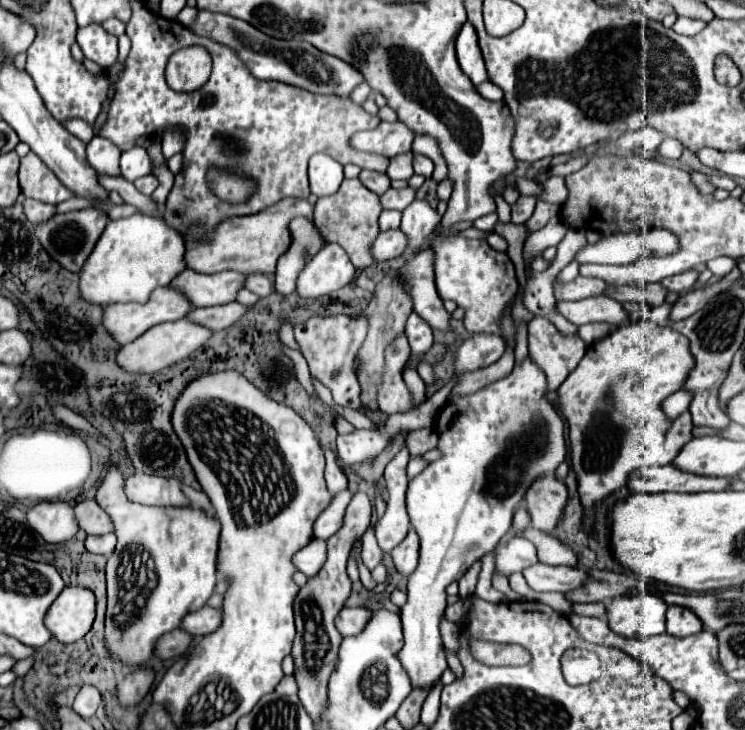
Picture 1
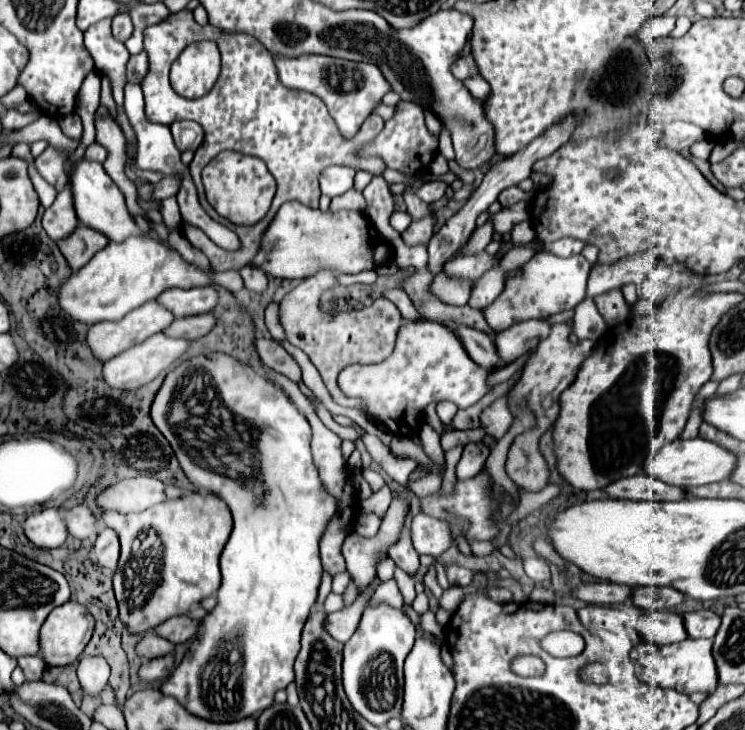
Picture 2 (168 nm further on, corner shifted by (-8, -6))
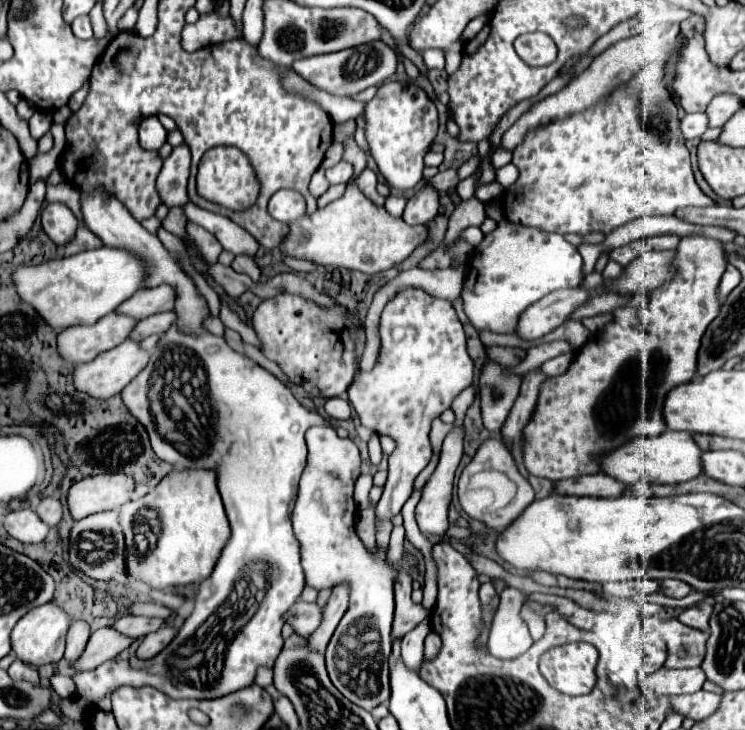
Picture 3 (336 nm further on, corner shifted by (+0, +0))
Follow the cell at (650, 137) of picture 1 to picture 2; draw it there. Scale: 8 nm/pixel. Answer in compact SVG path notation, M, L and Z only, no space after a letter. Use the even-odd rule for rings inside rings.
M676 121L676 123L668 123L664 127L660 145L666 145L672 151L682 151L700 139L704 139L704 133L700 133L700 129L696 129L696 125Z

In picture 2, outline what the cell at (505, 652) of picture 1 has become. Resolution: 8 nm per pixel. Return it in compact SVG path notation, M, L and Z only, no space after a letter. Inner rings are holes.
M522 655L512 659L512 671L516 675L542 675L544 673L544 661L536 655Z

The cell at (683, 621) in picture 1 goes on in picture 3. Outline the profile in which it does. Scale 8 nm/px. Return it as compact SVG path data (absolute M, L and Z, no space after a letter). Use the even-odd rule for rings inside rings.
M700 601L688 609L684 609L678 615L678 621L682 621L688 627L700 629L700 631L708 631L708 619L712 615L712 601Z

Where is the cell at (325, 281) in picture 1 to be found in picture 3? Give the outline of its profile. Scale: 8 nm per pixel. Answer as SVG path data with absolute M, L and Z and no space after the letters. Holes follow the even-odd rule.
M288 293L262 301L252 315L252 329L260 339L264 357L274 361L286 377L300 385L312 399L338 397L352 383L358 359L348 327L350 321L344 309L324 313L316 303Z

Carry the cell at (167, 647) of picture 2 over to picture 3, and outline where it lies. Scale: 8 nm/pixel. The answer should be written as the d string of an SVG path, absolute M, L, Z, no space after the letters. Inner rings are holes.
M112 627L96 629L90 635L84 653L76 661L72 661L72 667L76 671L90 671L90 669L102 665L104 661L110 661L110 659L118 657L118 653L124 651L132 641L134 639L128 639L126 635L120 635L118 631L112 631Z

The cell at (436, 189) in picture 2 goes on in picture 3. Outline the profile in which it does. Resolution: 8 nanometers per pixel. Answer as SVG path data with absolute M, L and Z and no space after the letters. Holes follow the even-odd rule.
M446 169L446 171L440 171L438 175L434 175L428 183L432 183L440 193L446 193L448 189L454 189L458 185L458 171L456 169Z

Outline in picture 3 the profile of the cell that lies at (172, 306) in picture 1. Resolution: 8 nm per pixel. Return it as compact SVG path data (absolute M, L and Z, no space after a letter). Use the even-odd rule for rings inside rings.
M110 313L94 325L68 327L56 337L58 353L68 363L88 363L96 355L110 351L128 339L128 333L136 325L136 319Z

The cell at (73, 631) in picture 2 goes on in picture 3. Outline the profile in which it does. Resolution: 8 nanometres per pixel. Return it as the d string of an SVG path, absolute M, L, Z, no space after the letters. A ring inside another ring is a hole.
M44 603L32 611L28 611L12 629L10 633L10 643L12 651L16 657L28 665L40 667L48 663L58 663L64 657L64 645L66 645L66 631L68 631L68 621L72 621L60 607L54 603Z

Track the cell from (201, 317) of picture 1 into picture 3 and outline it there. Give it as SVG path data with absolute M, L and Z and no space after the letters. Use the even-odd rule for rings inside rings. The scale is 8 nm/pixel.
M166 311L166 313L156 313L156 315L150 315L142 321L138 321L132 329L132 333L128 335L130 339L134 341L142 341L146 339L148 335L154 335L154 333L162 333L164 329L168 329L172 323L176 321L176 315L172 311Z

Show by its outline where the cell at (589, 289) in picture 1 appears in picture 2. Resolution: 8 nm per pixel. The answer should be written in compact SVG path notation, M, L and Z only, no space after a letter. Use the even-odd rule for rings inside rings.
M628 257L624 261L618 261L616 265L600 265L592 267L588 277L588 289L586 297L594 299L600 293L608 293L612 289L620 289L628 283L642 285L648 273L654 269L650 257Z

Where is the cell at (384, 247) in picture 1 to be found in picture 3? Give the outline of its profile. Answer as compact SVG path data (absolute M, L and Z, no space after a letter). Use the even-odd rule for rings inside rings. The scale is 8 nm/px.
M426 183L416 195L408 199L402 219L408 225L426 225L436 217L436 213L438 213L438 191L430 183Z

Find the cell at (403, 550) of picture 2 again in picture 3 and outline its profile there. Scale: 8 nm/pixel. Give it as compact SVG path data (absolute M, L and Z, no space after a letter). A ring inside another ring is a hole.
M406 567L400 569L400 575L396 579L396 613L392 623L392 639L402 639L408 631L412 631L420 621L424 621L430 613L422 607L412 603L412 577Z

